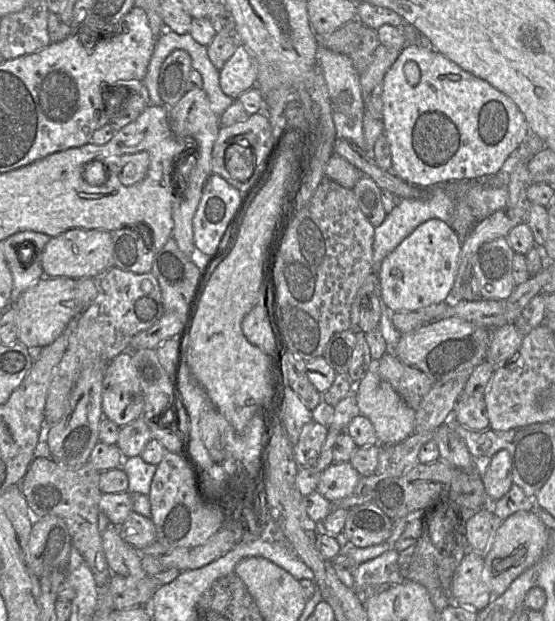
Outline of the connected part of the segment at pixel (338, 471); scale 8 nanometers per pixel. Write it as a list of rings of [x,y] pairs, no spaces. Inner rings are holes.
[[[350,462],[333,463],[321,472],[316,491],[330,502],[350,496],[361,475]]]

